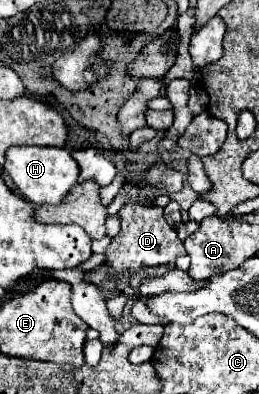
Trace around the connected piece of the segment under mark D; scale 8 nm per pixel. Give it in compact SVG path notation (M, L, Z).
M127 203L119 211L121 215L121 231L107 247L107 265L113 273L137 271L139 267L147 265L165 265L175 263L177 255L183 255L183 241L177 237L177 231L171 229L163 217L161 207L145 207L139 203Z

